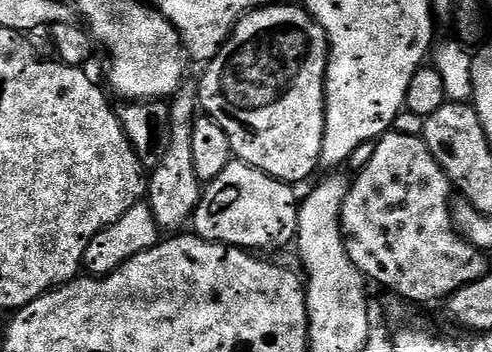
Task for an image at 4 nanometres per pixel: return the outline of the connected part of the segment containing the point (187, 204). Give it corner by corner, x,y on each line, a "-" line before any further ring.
183,89
170,100
171,129
161,161
150,168
145,201
153,209
160,232
179,233
192,222
199,204
201,184
193,170
193,120
197,118
197,95

